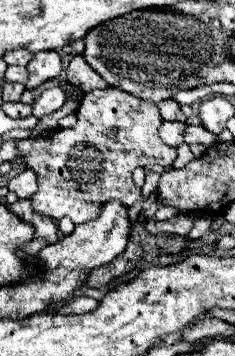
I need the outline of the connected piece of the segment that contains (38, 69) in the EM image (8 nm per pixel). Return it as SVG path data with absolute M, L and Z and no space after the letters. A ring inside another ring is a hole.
M38 52L32 56L30 64L28 64L28 82L24 84L26 90L34 90L36 86L44 84L46 80L58 78L62 72L62 60L58 56L58 52Z

